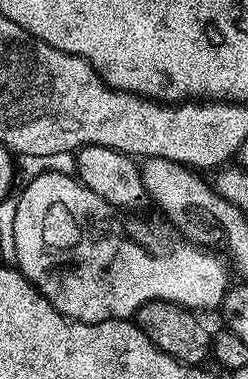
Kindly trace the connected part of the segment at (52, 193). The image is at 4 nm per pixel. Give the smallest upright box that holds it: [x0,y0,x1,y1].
[16,173,232,325]

